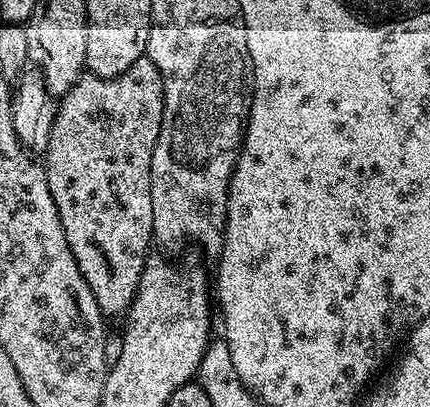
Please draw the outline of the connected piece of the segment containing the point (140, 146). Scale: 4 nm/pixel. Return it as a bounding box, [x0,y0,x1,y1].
[43,57,165,316]

